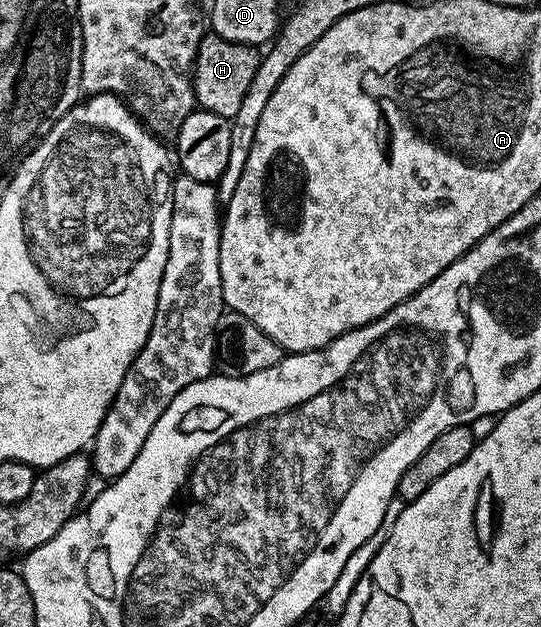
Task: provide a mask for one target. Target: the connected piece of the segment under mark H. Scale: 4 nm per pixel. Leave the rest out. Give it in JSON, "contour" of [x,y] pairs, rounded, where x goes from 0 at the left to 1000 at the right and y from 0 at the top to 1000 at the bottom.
{"contour":[[[392,54],[373,56],[353,116],[362,171],[405,182],[414,191],[429,191],[434,182],[442,182],[442,167],[457,152],[464,124],[471,124],[471,112],[479,112],[482,91],[484,85],[466,70],[436,70]]]}

